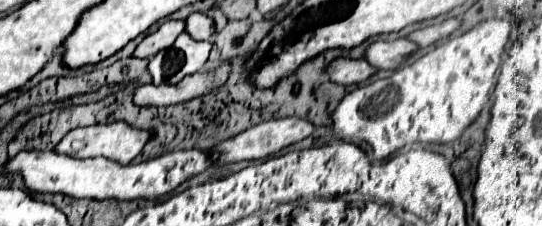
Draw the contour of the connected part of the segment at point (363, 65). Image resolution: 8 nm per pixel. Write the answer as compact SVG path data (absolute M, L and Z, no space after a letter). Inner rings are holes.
M336 59L332 65L326 67L330 81L338 85L358 85L370 79L376 73L376 67L372 67L366 59Z

